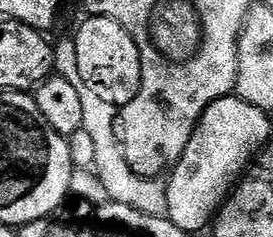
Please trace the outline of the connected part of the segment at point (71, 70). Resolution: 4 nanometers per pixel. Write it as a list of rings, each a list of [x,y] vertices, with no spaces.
[[[66,36],[61,43],[53,46],[53,64],[56,73],[67,79],[71,88],[79,92],[79,101],[83,103],[83,124],[81,129],[91,136],[91,144],[95,144],[95,173],[99,180],[103,180],[103,188],[107,188],[110,199],[119,204],[127,204],[145,214],[164,215],[167,211],[167,196],[165,195],[166,183],[161,180],[141,178],[129,167],[117,144],[116,120],[119,113],[118,107],[99,100],[94,92],[84,83],[79,74],[79,67],[75,58],[75,44],[72,37]]]

